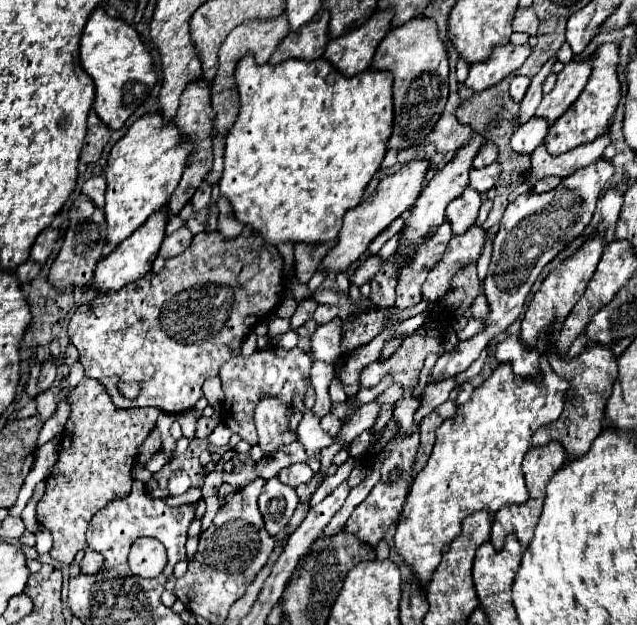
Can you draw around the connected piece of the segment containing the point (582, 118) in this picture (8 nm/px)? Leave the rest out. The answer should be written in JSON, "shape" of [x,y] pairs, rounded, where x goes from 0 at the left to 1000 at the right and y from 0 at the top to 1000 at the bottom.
{"shape":[[[947,69],[934,82],[931,117],[928,117],[918,142],[912,146],[909,158],[859,210],[856,235],[865,248],[881,248],[912,229],[925,229],[937,216],[943,216],[943,210],[953,206],[953,200],[959,197],[959,187],[969,174],[969,165],[975,158],[975,133],[969,123],[969,104],[972,104],[972,75],[965,69]]]}

